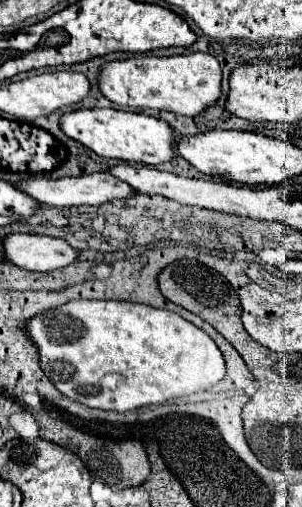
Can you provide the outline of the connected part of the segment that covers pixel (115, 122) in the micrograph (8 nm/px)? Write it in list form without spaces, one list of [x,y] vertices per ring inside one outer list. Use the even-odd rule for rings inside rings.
[[[78,109],[60,119],[62,131],[92,149],[94,153],[110,159],[120,159],[128,163],[144,163],[144,165],[160,165],[170,163],[178,157],[178,143],[180,135],[162,119],[132,113],[132,111],[118,111],[118,109]]]

